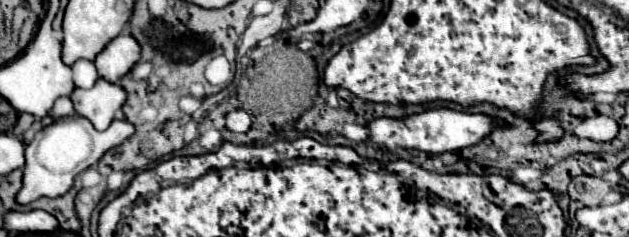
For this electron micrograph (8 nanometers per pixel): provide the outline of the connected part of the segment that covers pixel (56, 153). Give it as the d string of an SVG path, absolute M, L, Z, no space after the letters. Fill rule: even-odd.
M82 116L72 118L58 118L54 124L42 128L34 140L26 146L26 164L24 164L24 186L18 192L18 204L30 204L32 200L38 200L40 196L48 198L60 198L64 196L72 184L74 178L96 164L108 150L120 146L134 134L134 126L126 120L114 120L108 130L98 132L90 120ZM118 134L118 140L116 140ZM94 142L94 146L90 144Z

